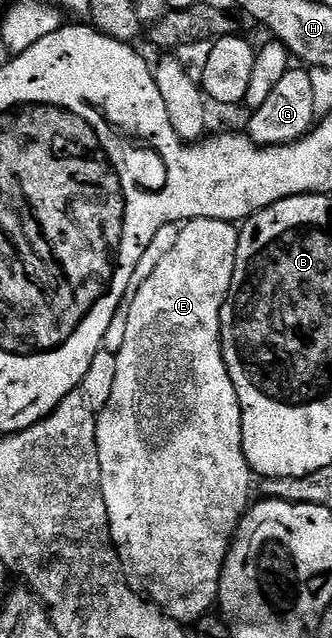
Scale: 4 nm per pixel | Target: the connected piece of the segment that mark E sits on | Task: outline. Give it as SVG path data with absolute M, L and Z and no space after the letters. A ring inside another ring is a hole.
M189 220L181 227L180 232L178 243L171 249L170 254L158 263L154 274L143 283L131 303L126 338L120 352L116 354L118 372L114 379L113 394L110 396L110 402L106 402L106 406L99 409L96 418L96 441L102 470L102 498L106 498L110 534L113 544L116 545L116 552L120 555L121 565L126 566L131 575L132 572L136 575L135 583L139 591L165 614L181 622L195 622L201 616L209 615L217 603L220 595L220 575L232 548L232 539L235 538L244 513L248 511L254 496L254 473L244 453L240 399L232 381L230 365L224 359L220 334L224 303L228 301L228 291L232 288L240 234L237 225L227 220Z

